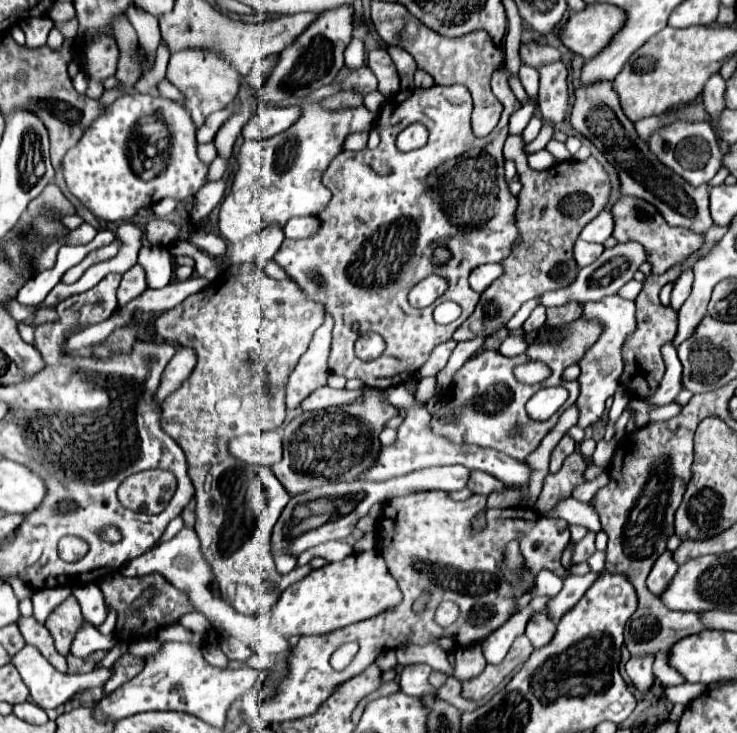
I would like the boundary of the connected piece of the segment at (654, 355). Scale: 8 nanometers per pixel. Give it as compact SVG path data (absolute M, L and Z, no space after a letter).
M684 262L684 264L678 264L670 270L666 270L664 274L648 276L644 280L644 286L642 286L640 294L634 300L634 304L636 304L636 330L624 342L624 348L622 348L624 372L620 376L620 384L626 388L626 392L632 398L646 400L660 388L662 376L666 372L666 364L664 364L664 358L662 358L662 346L668 344L676 334L676 310L662 306L660 300L658 300L658 292L664 284L676 280L684 270L692 268L694 264L696 262Z

